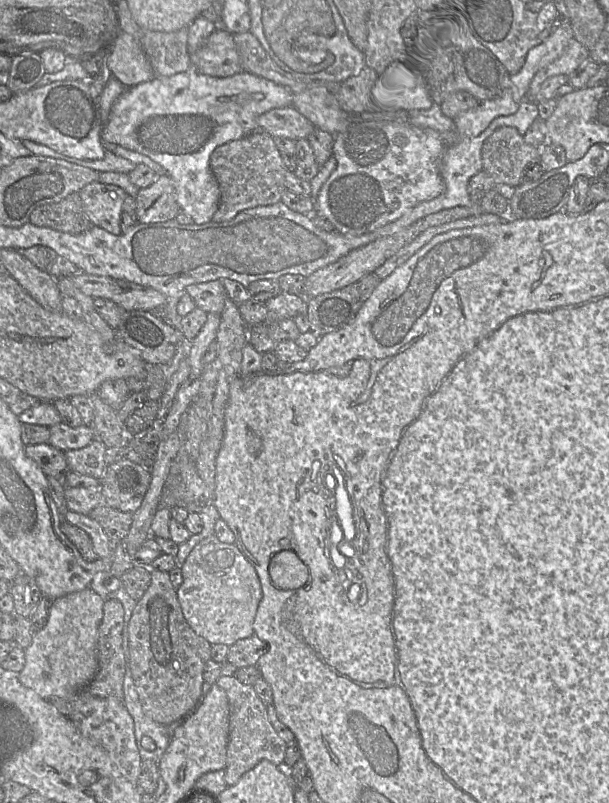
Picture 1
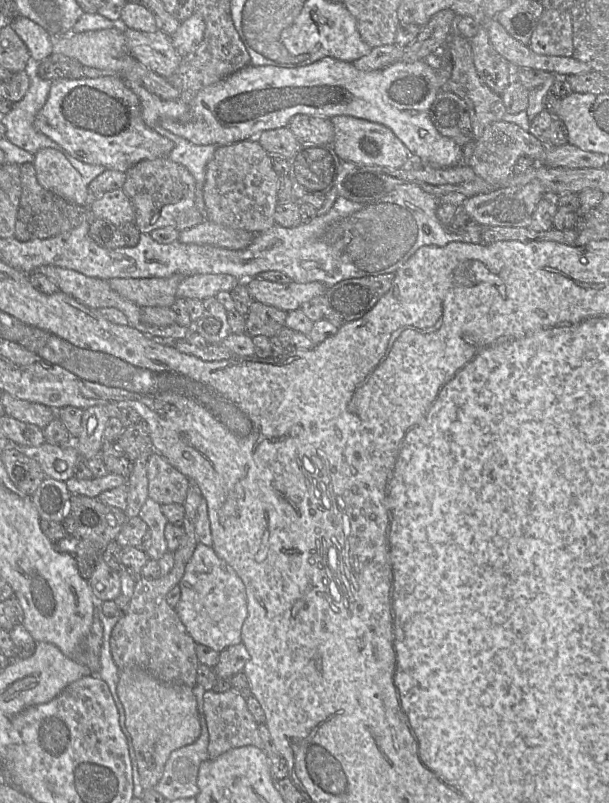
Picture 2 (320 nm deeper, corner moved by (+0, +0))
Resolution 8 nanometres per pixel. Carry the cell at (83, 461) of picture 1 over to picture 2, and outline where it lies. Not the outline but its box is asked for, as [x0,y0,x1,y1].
[18,443,82,482]

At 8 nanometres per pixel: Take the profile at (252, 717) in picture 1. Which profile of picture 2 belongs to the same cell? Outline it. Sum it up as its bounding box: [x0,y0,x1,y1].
[203,689,263,759]

